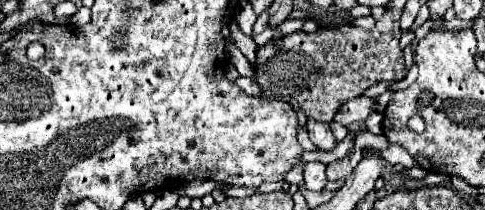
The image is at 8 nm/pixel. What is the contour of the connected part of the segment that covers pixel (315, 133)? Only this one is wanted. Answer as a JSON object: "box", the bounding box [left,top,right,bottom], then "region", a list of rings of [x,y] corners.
{"box":[308,120,338,152],"region":[[[308,120],[308,132],[310,132],[310,140],[324,152],[334,150],[336,144],[338,144],[334,134],[330,132],[328,124],[322,124],[322,122],[316,122],[316,120]]]}

